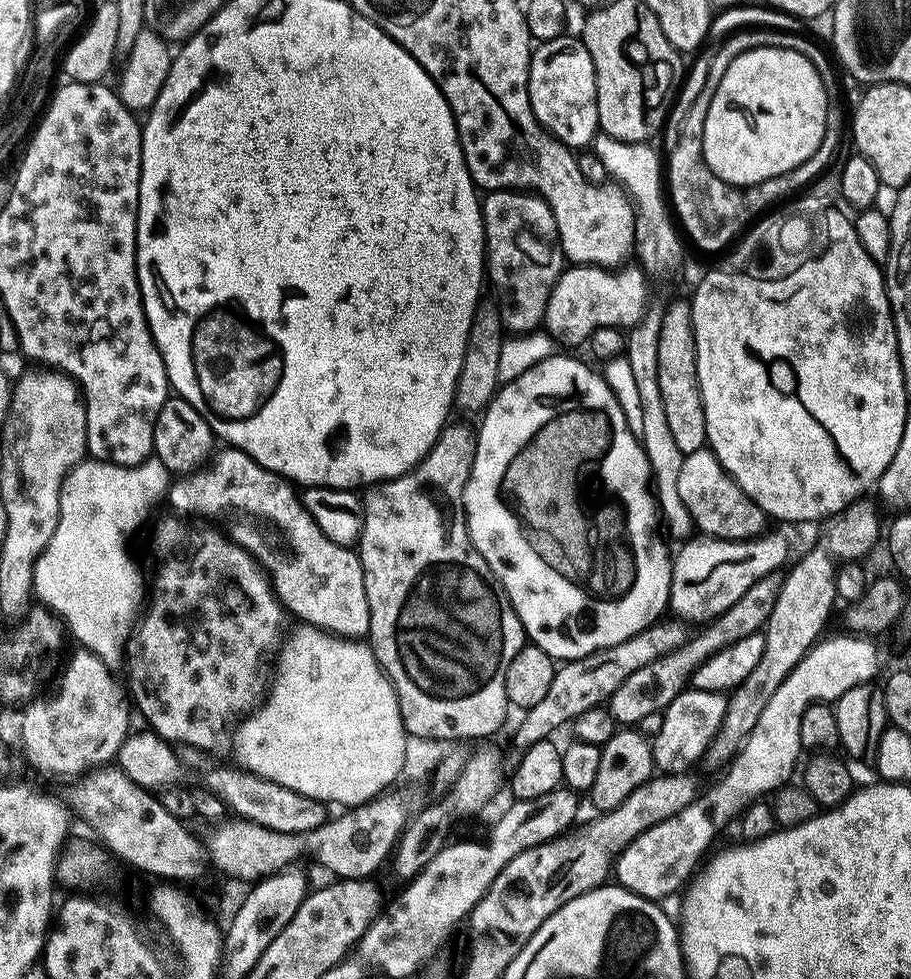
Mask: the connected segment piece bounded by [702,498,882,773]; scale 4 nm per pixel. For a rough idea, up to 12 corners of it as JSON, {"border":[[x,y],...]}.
{"border":[[868,498],[787,569],[762,662],[733,688],[702,757],[727,769],[774,690],[821,639],[838,562],[882,536]]}

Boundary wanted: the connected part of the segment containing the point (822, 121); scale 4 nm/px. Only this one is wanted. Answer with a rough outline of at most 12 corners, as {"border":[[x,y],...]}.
{"border":[[789,48],[726,66],[702,146],[727,184],[822,146],[828,99]]}

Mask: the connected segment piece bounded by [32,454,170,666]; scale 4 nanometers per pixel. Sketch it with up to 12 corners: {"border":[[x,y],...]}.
{"border":[[153,454],[85,458],[34,596],[103,664],[146,600],[128,535],[169,487]]}

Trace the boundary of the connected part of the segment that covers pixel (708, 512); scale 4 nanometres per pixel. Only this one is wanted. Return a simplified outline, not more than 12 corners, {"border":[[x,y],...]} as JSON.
{"border":[[707,447],[685,455],[678,495],[718,540],[754,540],[763,510]]}

